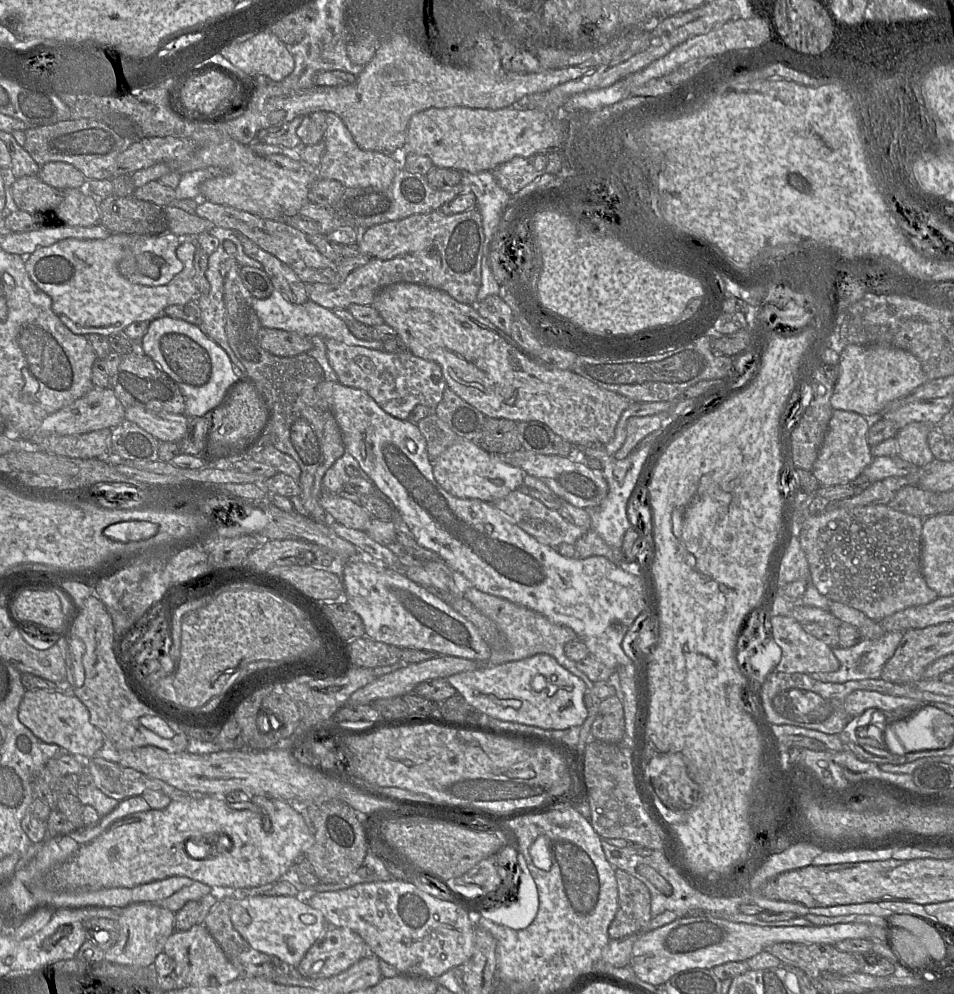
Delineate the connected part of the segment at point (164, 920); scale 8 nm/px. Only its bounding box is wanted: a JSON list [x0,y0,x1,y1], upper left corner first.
[105,903,175,967]

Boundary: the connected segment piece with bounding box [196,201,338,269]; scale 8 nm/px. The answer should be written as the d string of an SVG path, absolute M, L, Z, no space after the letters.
M204 201L198 205L196 214L211 221L215 226L242 233L262 249L291 266L293 263L303 262L304 265L309 267L336 269L338 262L334 262L322 255L310 241L308 235L292 227L284 219L265 218L232 206L215 204L210 201Z

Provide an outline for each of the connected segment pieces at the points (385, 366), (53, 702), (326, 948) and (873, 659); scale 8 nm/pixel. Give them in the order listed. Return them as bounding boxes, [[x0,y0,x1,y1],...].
[[324,339,448,420],[18,689,105,760],[296,926,369,978],[809,631,904,683]]

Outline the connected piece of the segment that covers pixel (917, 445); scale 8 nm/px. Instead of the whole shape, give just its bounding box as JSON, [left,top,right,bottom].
[896,422,934,467]

